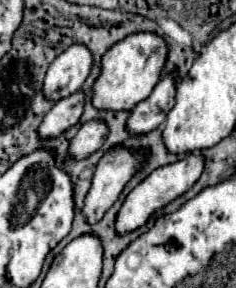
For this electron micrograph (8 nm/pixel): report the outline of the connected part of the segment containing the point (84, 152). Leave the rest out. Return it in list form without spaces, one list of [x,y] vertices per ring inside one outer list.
[[[89,120],[85,122],[79,132],[75,134],[75,138],[69,144],[69,154],[77,160],[87,158],[89,154],[93,154],[95,150],[101,148],[101,144],[105,142],[109,134],[109,128],[105,124],[105,120]]]

